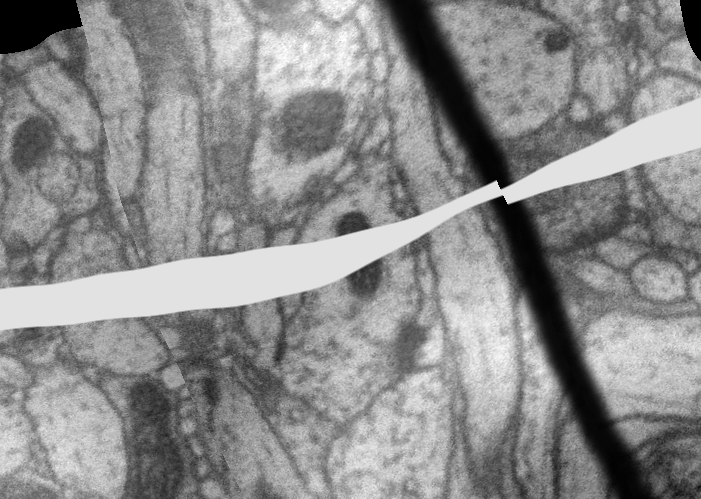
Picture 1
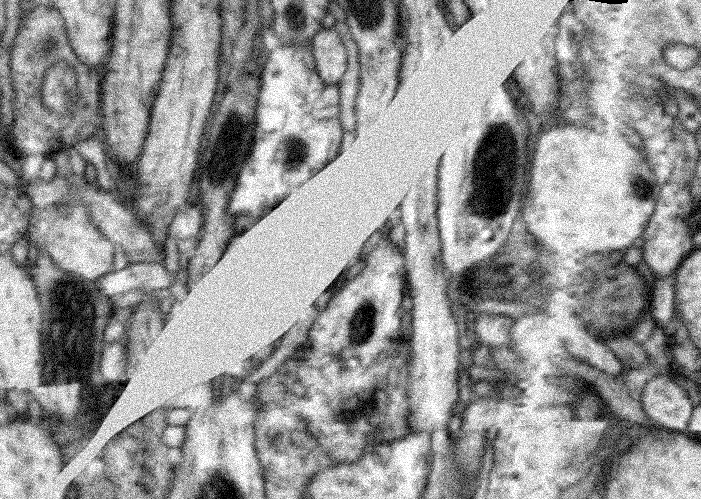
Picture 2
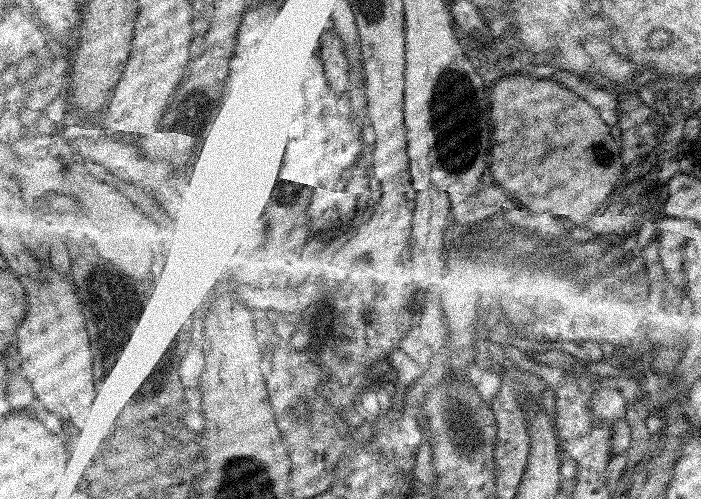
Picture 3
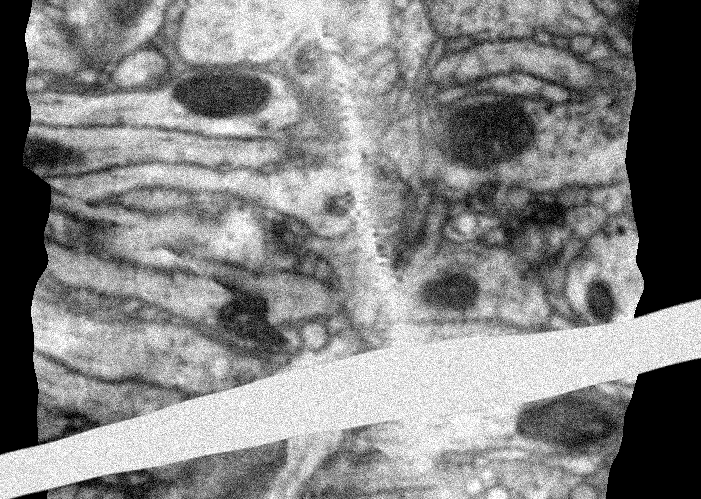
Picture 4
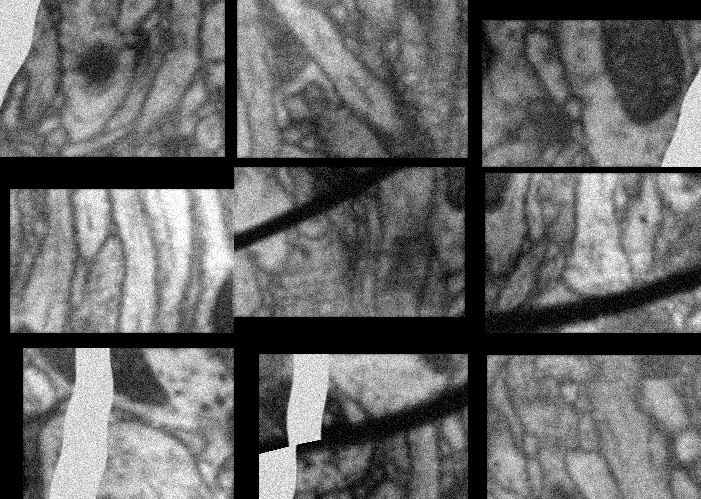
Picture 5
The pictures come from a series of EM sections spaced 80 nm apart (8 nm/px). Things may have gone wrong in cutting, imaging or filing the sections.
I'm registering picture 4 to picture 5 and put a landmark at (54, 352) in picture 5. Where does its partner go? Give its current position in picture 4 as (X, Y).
(106, 50)

